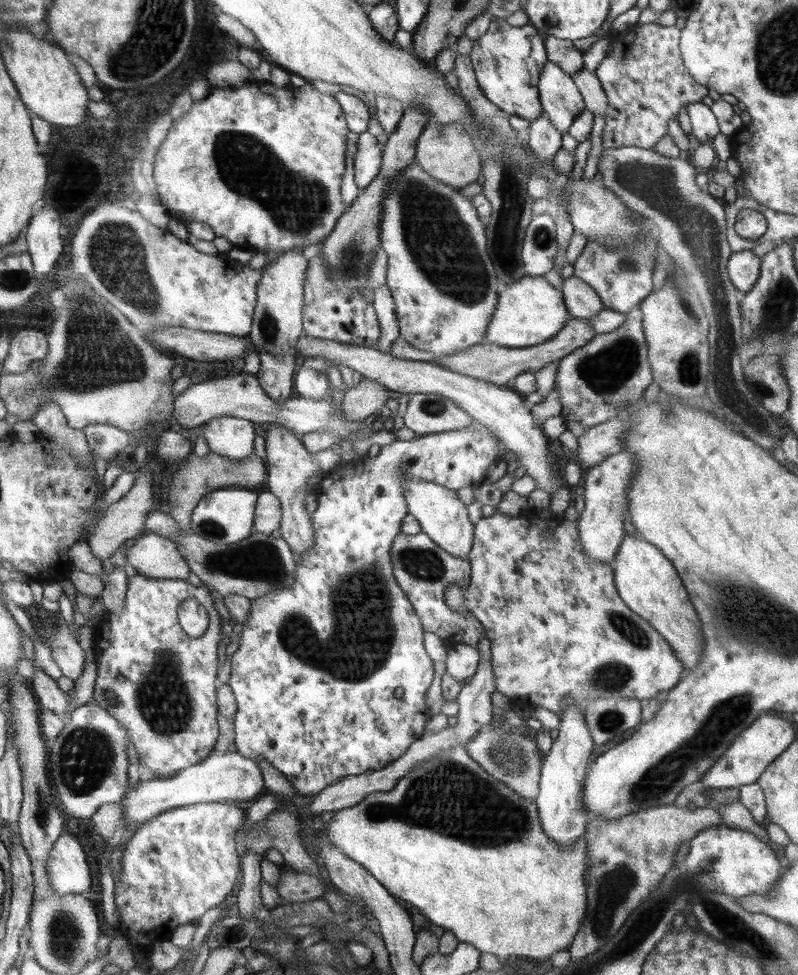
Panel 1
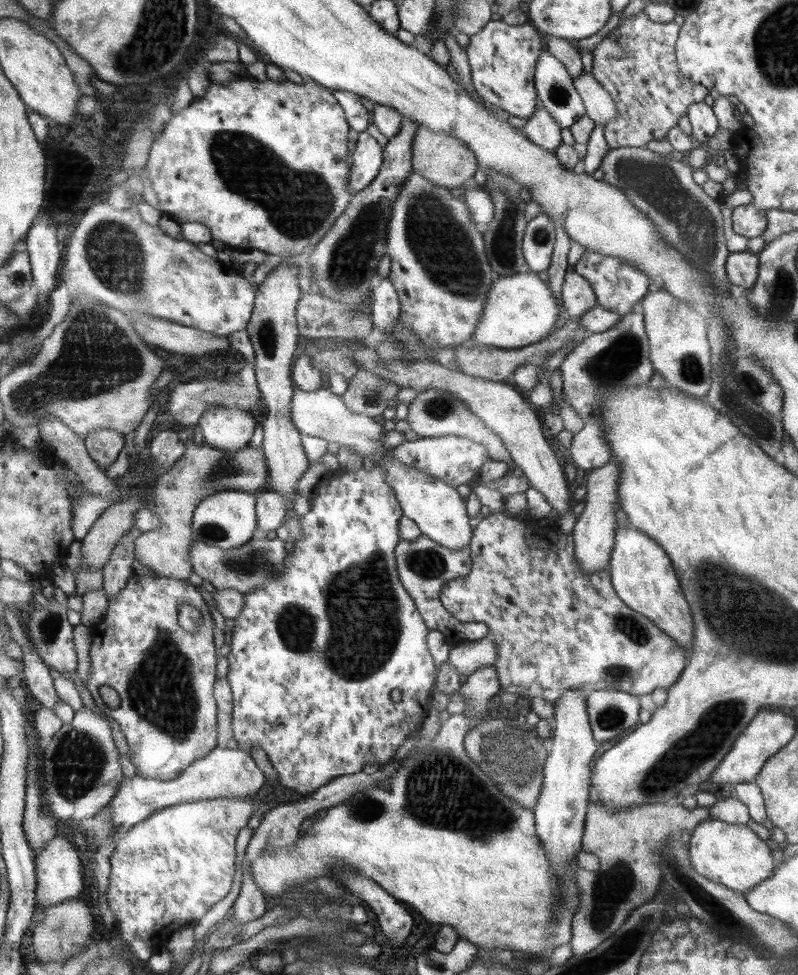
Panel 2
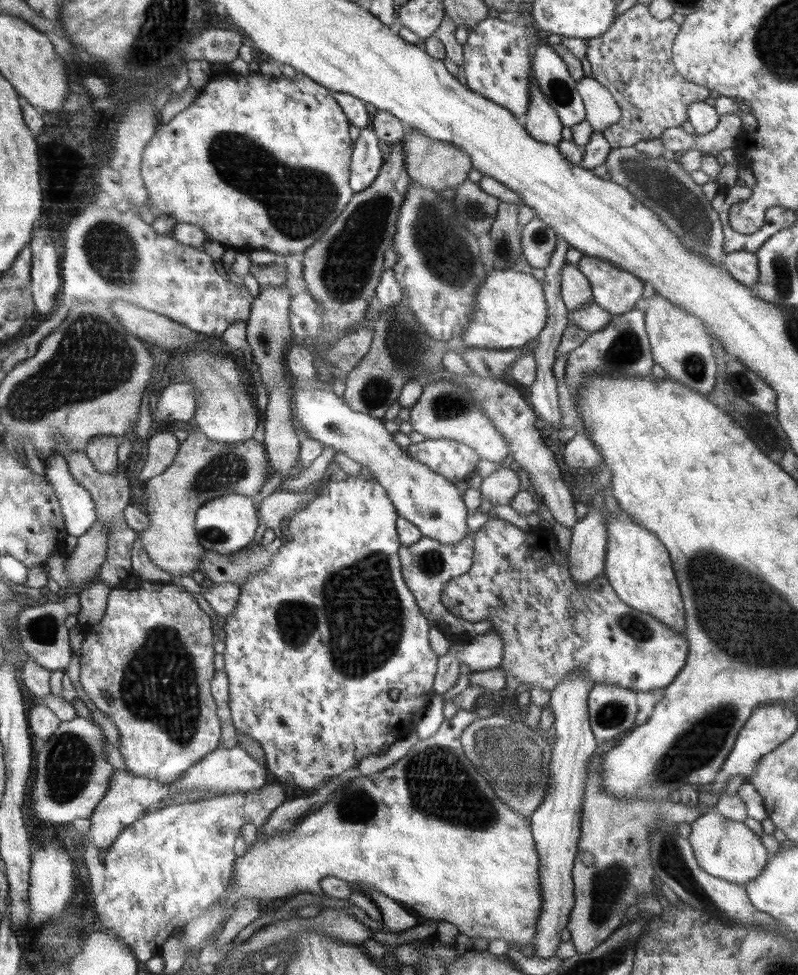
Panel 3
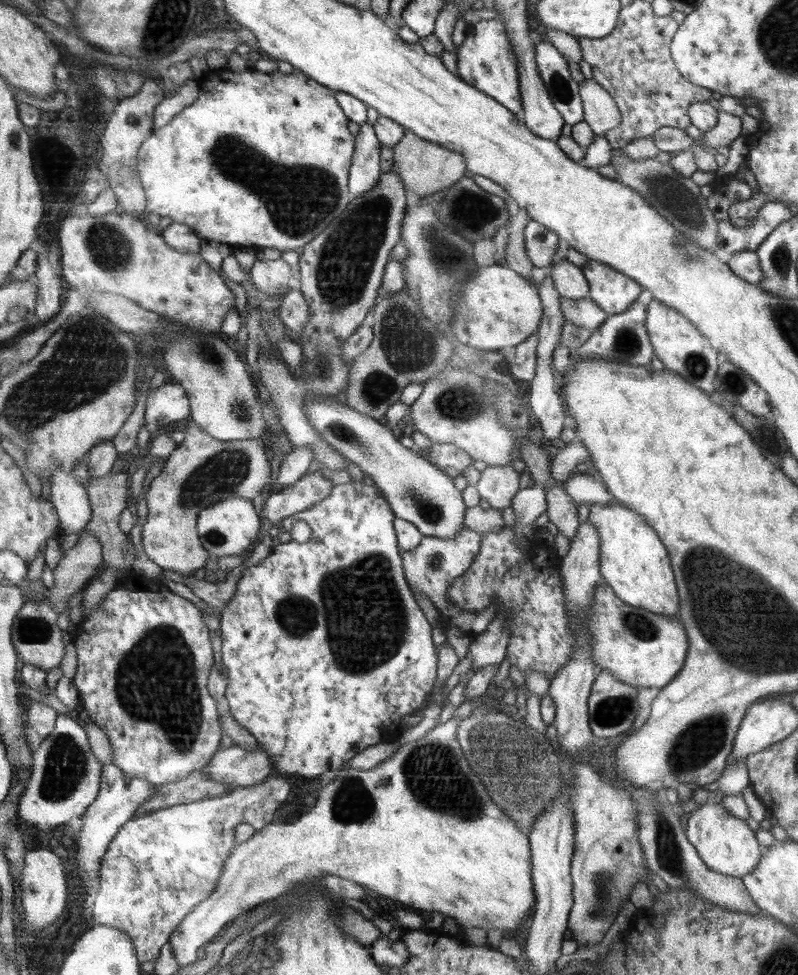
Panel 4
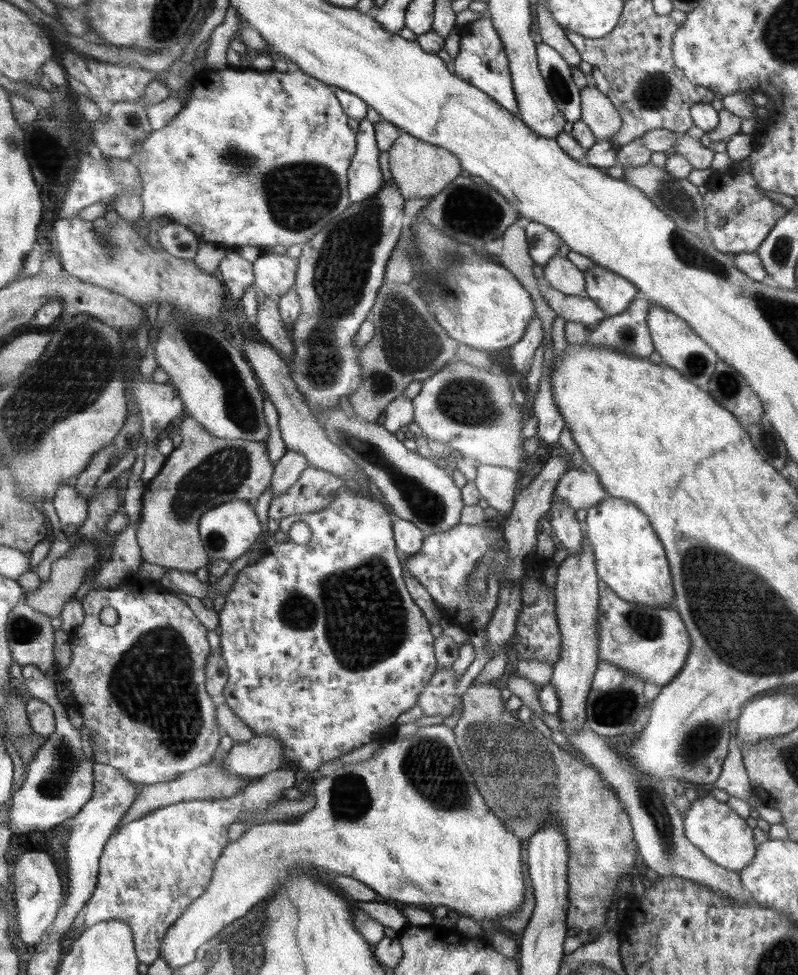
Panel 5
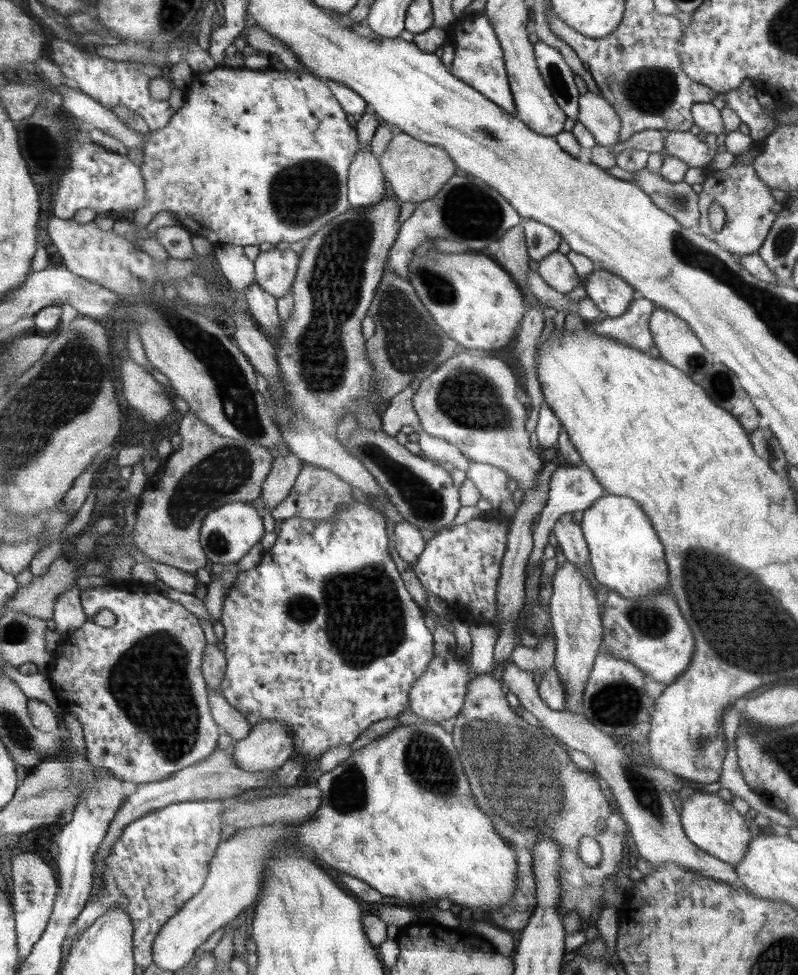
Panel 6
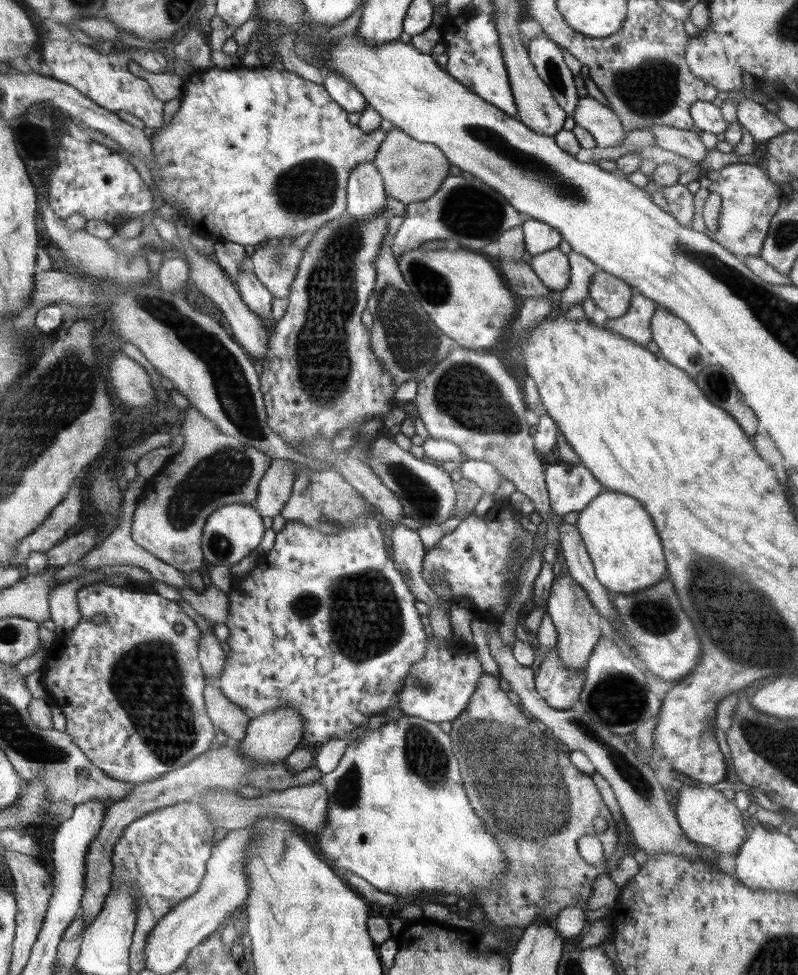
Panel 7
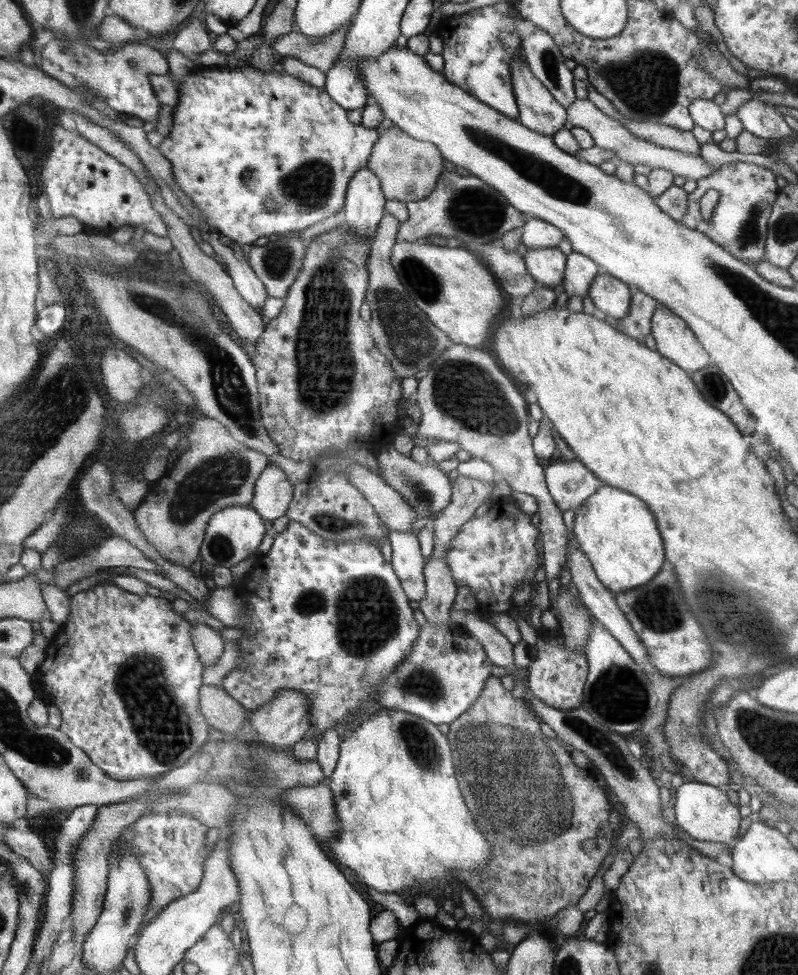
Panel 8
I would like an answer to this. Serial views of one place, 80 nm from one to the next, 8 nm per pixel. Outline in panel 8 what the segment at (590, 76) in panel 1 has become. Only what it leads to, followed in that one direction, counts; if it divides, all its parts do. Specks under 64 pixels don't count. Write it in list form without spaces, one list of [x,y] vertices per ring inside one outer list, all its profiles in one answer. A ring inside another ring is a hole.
[[[590,99],[576,100],[567,108],[567,119],[573,126],[587,130],[596,146],[606,150],[613,150],[615,156],[625,163],[632,165],[645,164],[652,169],[666,169],[674,176],[683,176],[687,180],[698,180],[712,174],[720,166],[708,164],[699,154],[690,154],[689,152],[680,152],[673,148],[666,148],[652,144],[643,138],[634,136],[621,122],[610,118],[604,111],[601,111]]]

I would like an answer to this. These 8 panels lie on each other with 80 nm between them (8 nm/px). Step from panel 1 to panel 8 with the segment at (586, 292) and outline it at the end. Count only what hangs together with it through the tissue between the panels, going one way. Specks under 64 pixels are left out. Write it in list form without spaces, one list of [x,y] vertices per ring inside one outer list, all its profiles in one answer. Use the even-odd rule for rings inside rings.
[[[558,247],[528,250],[523,260],[536,283],[559,289],[564,279],[566,256]]]

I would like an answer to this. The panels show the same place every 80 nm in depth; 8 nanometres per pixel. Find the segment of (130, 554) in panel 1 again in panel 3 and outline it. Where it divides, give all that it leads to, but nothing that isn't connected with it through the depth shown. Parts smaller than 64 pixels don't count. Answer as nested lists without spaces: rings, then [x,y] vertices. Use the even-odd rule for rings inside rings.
[[[192,424],[188,436],[179,444],[175,461],[162,474],[147,480],[147,507],[144,511],[150,517],[150,525],[139,538],[148,558],[174,579],[191,576],[205,550],[196,536],[196,511],[205,502],[219,496],[236,493],[257,497],[271,473],[262,443],[253,438],[234,444],[216,442]]]

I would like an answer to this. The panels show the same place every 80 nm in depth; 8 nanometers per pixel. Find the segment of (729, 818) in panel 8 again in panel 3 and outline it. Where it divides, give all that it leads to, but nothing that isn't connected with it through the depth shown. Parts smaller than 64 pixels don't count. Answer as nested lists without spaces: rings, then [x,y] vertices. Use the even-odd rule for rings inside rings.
[[[712,809],[701,814],[691,825],[688,837],[696,861],[708,874],[736,884],[745,884],[762,874],[768,865],[766,848],[745,823],[724,818],[717,810]]]

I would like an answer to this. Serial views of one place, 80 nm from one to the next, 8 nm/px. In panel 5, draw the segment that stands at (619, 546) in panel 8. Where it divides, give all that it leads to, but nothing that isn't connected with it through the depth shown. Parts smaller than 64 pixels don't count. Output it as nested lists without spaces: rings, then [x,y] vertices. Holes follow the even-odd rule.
[[[607,495],[596,506],[587,509],[584,529],[593,548],[599,579],[622,600],[645,604],[652,608],[674,606],[674,585],[664,545],[660,542],[656,531],[652,529],[647,516],[637,506],[629,500]]]

